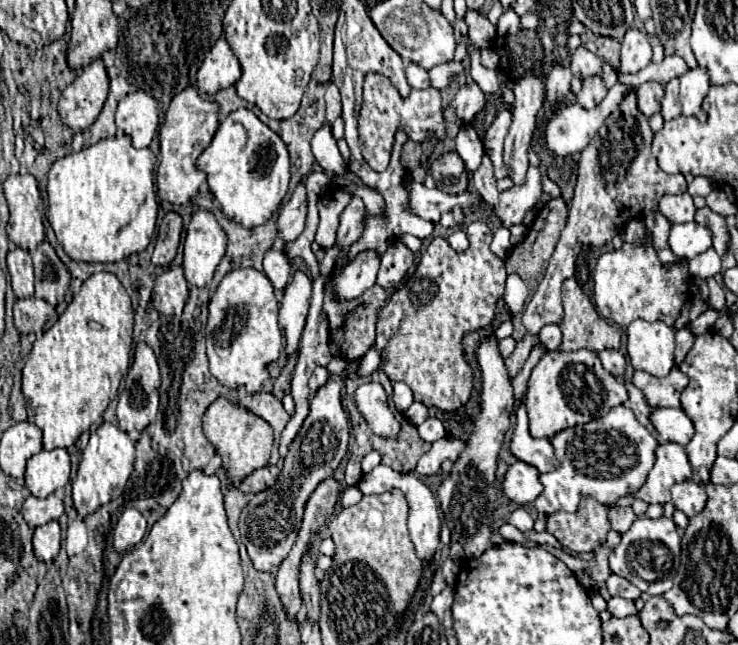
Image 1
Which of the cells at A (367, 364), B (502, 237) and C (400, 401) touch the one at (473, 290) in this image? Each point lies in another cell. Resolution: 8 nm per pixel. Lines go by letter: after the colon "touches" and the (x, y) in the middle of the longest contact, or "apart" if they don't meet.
A: touches (379, 355)
B: touches (492, 250)
C: touches (408, 386)

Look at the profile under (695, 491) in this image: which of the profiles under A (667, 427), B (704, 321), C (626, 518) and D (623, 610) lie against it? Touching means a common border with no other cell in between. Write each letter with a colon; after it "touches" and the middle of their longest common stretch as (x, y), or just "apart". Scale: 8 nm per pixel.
A: apart
B: apart
C: apart
D: apart

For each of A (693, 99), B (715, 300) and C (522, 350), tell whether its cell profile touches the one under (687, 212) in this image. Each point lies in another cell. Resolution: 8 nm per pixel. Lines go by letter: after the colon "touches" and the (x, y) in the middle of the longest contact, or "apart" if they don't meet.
A: apart
B: apart
C: touches (668, 193)

